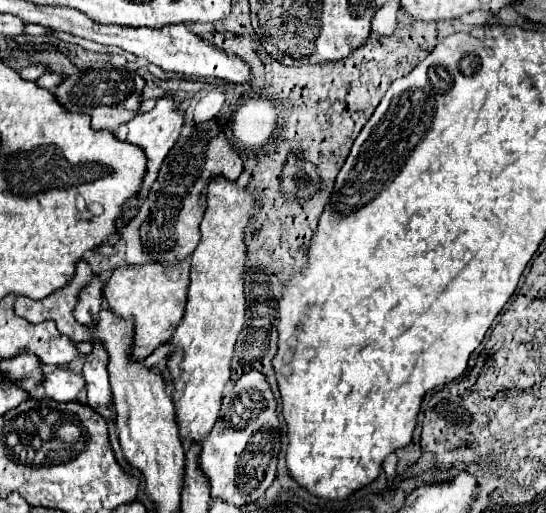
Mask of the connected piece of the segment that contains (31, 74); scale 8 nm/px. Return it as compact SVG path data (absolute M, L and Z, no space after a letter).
M33 64L33 66L25 68L25 70L21 70L19 74L23 80L31 80L31 82L35 82L43 72L47 72L45 66L41 66L41 64Z

